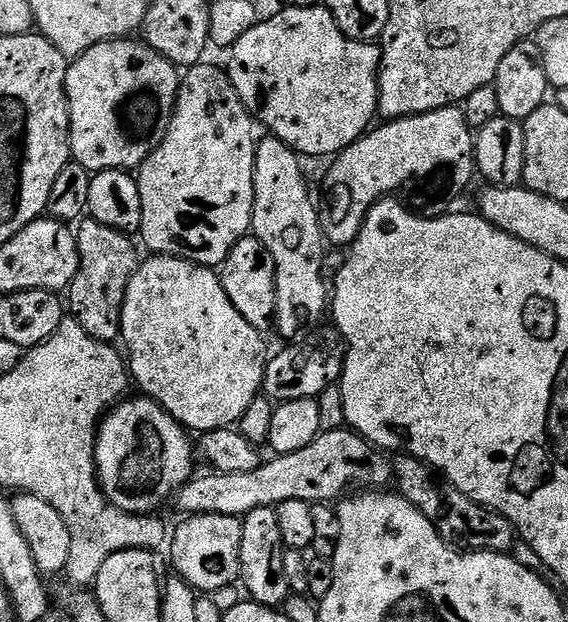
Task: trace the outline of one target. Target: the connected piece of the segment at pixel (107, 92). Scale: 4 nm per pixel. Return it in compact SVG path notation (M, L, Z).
M136 38L107 40L75 57L66 74L72 160L93 174L115 168L139 169L146 157L166 138L181 79L175 64Z

